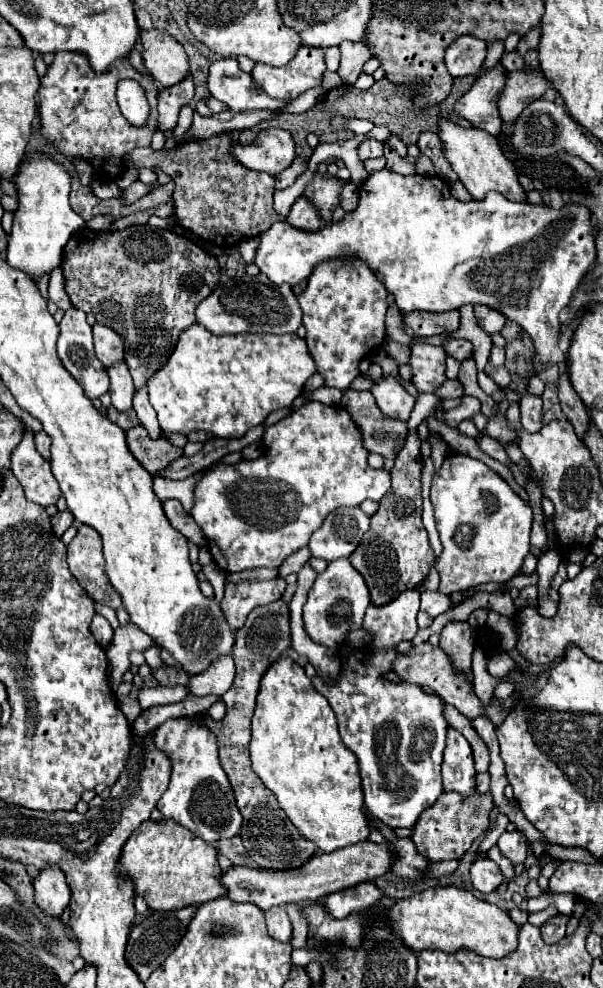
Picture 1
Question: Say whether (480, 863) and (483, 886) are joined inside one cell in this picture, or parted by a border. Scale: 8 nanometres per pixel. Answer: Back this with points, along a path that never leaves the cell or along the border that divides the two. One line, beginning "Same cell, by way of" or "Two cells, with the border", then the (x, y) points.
Same cell, by way of (480, 885)

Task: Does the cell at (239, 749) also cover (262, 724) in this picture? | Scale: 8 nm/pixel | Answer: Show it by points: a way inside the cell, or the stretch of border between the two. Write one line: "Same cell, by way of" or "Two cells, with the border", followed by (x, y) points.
Two cells, with the border (267, 670), (260, 681), (255, 711), (252, 717), (250, 765), (253, 767), (253, 772), (261, 778), (263, 784), (273, 793)

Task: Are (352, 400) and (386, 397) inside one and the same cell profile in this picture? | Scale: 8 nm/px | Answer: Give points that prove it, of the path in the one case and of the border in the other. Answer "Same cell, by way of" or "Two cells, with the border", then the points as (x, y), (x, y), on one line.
Two cells, with the border (370, 391), (370, 395), (375, 397), (377, 406), (379, 406), (382, 413), (385, 413), (393, 420), (407, 421)

